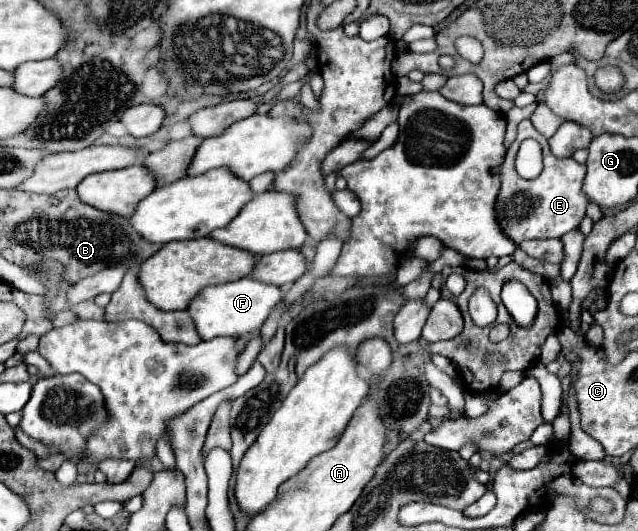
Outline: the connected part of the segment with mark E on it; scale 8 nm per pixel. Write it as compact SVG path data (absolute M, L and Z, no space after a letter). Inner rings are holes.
M523 120L517 126L517 138L511 144L511 148L507 150L505 162L503 166L497 170L501 174L501 192L497 196L497 216L499 216L499 224L505 230L505 234L511 236L511 240L515 240L517 244L521 244L523 240L547 240L547 238L561 238L563 234L579 228L583 216L585 216L585 208L589 204L589 200L585 200L585 196L581 196L581 184L585 178L585 166L575 162L573 158L565 158L565 160L557 160L551 152L549 152L549 144L547 138L541 136L531 120ZM527 138L533 138L541 144L543 148L543 172L535 178L535 180L523 180L521 176L517 176L515 172L515 156L519 150L519 144Z

